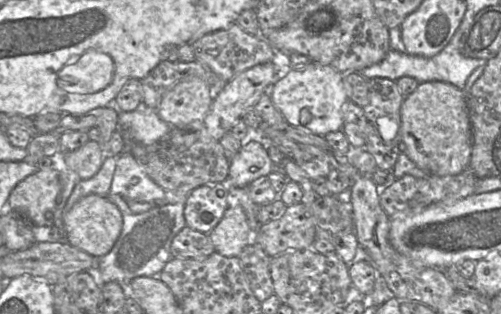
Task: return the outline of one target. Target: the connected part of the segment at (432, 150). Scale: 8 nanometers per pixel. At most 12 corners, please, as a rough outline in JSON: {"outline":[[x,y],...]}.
{"outline":[[421,82],[400,108],[400,152],[428,175],[470,168],[462,89]]}

